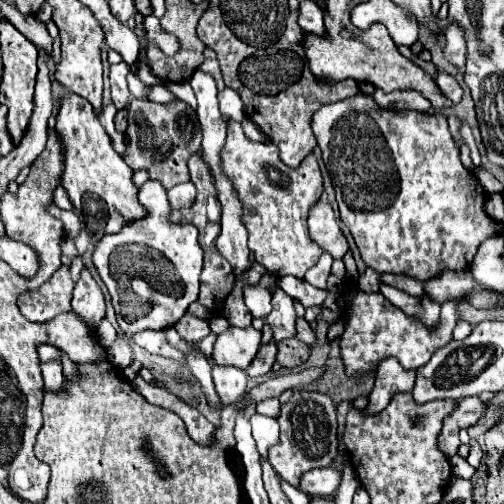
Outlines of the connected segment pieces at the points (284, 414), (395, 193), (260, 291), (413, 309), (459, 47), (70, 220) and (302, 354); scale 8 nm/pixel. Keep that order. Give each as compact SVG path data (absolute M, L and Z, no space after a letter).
M294 392L292 400L282 404L276 416L280 424L280 442L268 450L268 462L280 478L298 486L300 476L312 468L326 468L338 452L336 406L320 392Z
M356 94L352 98L322 106L314 118L312 118L312 130L318 138L318 146L322 150L322 160L330 172L334 190L336 190L336 200L340 206L340 218L342 222L350 228L356 246L360 248L360 254L366 262L366 266L374 268L376 272L390 272L390 274L404 274L404 276L412 276L418 278L422 282L442 274L444 270L464 270L470 266L478 246L488 238L488 236L496 236L500 230L500 224L494 222L490 216L486 216L484 212L484 200L486 200L486 192L482 190L482 186L478 184L476 176L466 170L460 162L458 156L458 148L452 140L452 134L448 130L448 122L444 114L430 114L430 112L392 112L386 108L378 108L378 104L372 100L372 96L366 94Z
M260 284L244 286L244 304L248 306L248 310L254 318L266 318L272 312L270 292L266 288L262 288Z
M388 284L380 286L380 292L384 292L386 298L390 298L390 302L394 306L398 306L402 312L408 312L408 316L414 316L418 320L422 320L428 328L434 328L440 316L440 304L434 302L430 296L408 296Z
M446 24L446 32L444 32L444 58L454 64L458 70L464 70L464 62L466 62L466 40L462 30L456 24Z
M46 206L46 212L48 212L50 216L56 216L58 220L62 220L62 224L64 224L64 228L66 228L66 234L68 234L72 240L78 236L82 224L80 224L78 216L76 216L72 210L62 210L62 208L56 208L56 206Z
M288 338L288 340L280 340L278 344L278 354L276 354L276 362L282 368L296 368L300 364L304 364L310 356L310 348L300 342L298 338Z

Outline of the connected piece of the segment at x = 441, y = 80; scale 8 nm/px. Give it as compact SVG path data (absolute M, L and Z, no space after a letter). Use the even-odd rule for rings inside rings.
M438 74L436 84L438 84L440 92L442 92L448 100L452 100L452 104L458 104L458 102L460 102L460 98L462 98L462 88L460 88L460 84L458 84L452 76L448 76L448 74Z

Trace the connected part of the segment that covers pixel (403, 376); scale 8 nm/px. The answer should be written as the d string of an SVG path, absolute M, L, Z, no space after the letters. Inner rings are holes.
M394 358L382 360L376 370L376 384L372 394L368 396L368 406L362 410L364 414L382 412L396 392L410 392L414 388L416 372L404 370Z

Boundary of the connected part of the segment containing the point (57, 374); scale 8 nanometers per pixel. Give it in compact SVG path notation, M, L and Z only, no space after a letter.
M50 362L50 364L42 364L42 376L44 376L44 384L46 384L46 392L52 394L64 394L64 374L62 374L62 364L60 362Z

